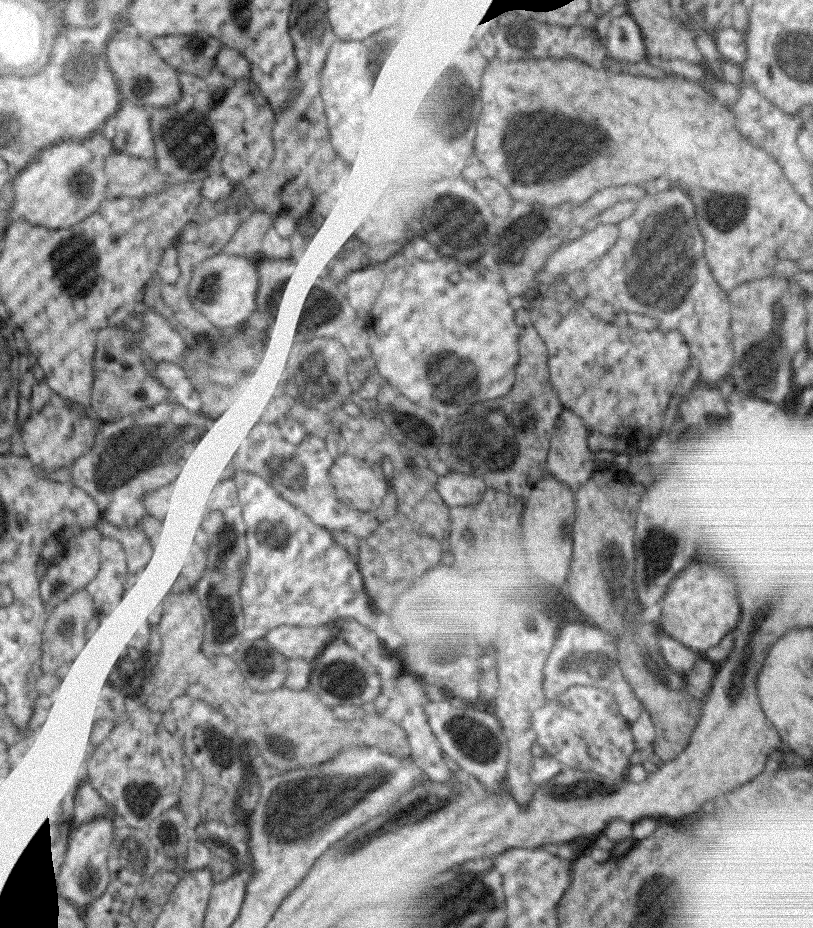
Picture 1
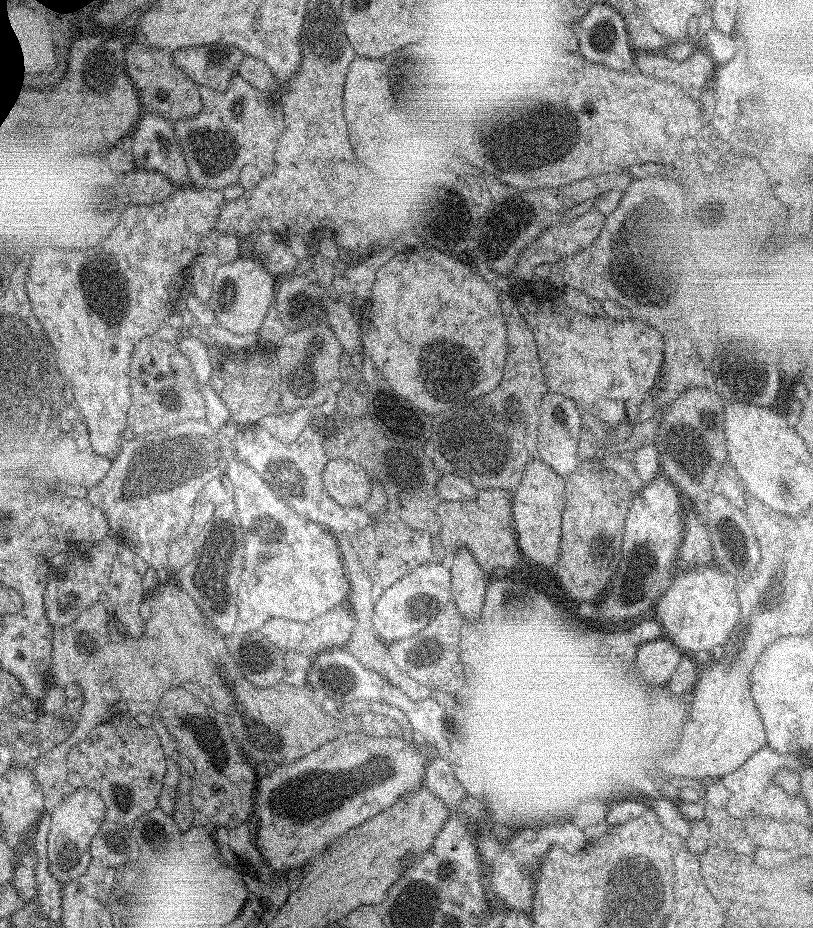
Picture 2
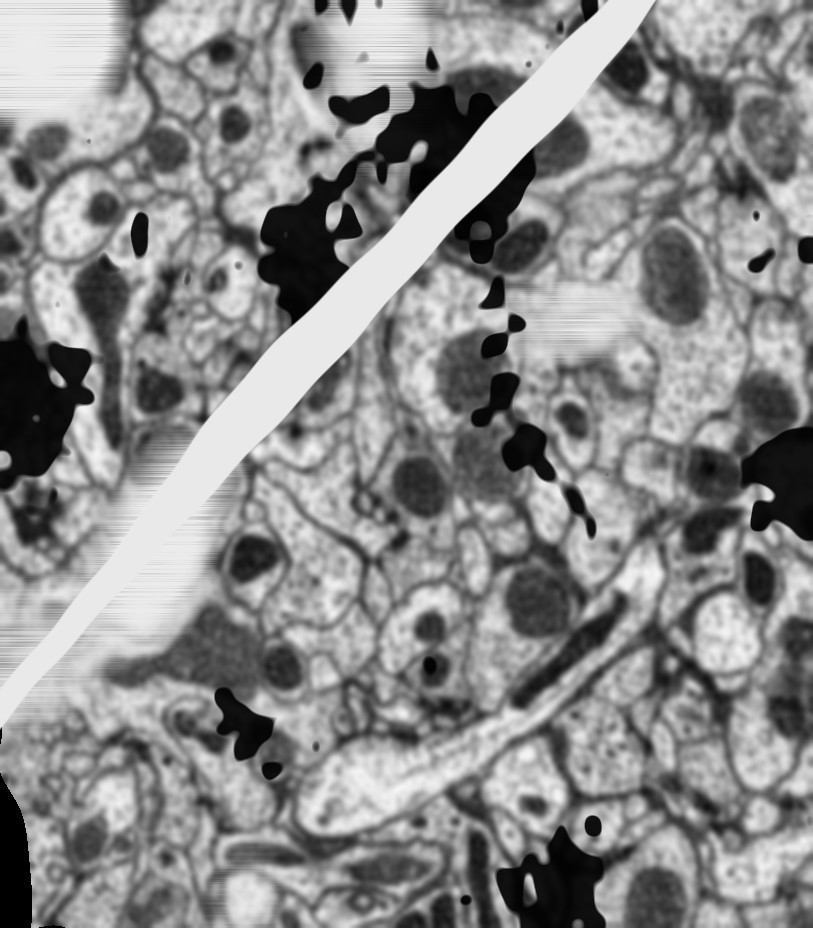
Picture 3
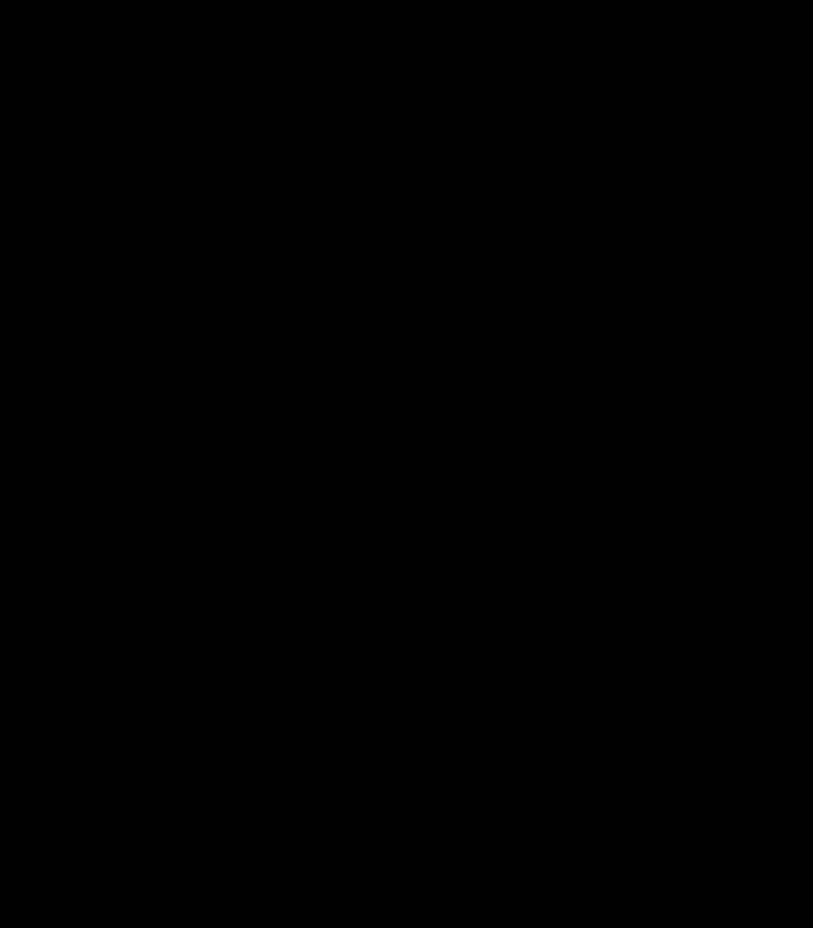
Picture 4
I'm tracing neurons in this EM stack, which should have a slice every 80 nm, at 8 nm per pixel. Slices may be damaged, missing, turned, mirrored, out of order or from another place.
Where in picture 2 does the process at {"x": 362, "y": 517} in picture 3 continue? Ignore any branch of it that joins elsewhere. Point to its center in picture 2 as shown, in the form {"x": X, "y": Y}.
{"x": 149, "y": 495}

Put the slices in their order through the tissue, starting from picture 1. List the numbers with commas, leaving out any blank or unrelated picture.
1, 2, 3

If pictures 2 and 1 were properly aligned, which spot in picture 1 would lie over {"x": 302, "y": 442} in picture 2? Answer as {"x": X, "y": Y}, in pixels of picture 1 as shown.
{"x": 311, "y": 447}

